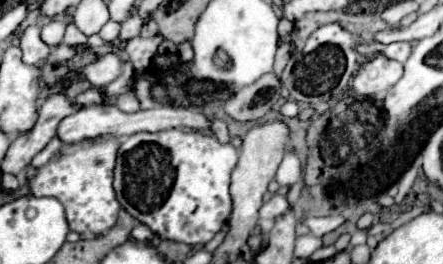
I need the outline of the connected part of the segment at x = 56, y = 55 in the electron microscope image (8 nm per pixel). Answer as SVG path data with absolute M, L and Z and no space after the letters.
M61 43L59 47L53 47L49 59L51 59L53 63L61 63L61 61L65 61L65 59L71 59L73 55L75 55L75 49L69 47L69 45L65 45L65 43Z

